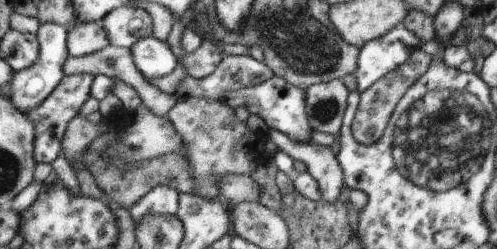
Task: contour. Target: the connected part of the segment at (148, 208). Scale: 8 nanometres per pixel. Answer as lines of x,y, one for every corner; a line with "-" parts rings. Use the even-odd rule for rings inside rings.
170,185
156,186
152,191
145,192
144,197
130,207
129,212
135,223
140,223
146,215
176,215
180,193

